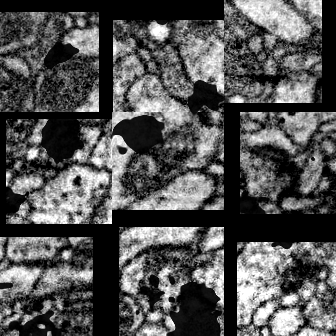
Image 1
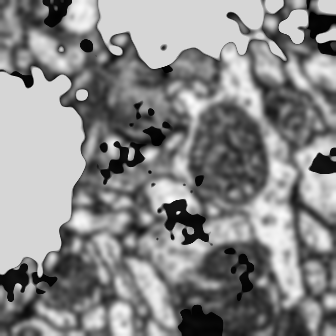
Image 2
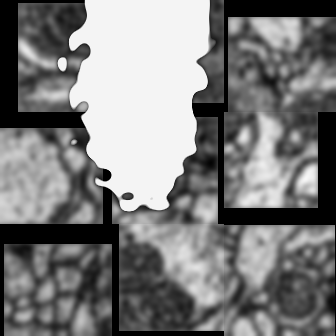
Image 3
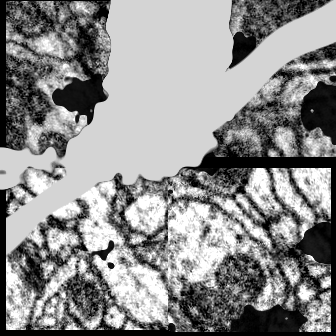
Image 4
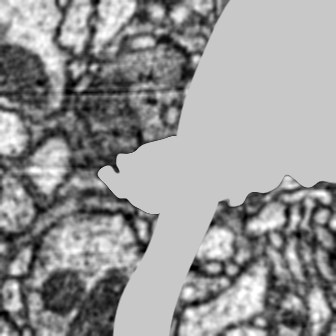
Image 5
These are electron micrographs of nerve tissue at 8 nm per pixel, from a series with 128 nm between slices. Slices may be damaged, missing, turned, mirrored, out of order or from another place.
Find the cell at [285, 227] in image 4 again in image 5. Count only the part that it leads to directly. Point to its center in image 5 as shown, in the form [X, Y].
[15, 214]

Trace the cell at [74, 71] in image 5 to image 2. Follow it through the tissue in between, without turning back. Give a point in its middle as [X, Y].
[294, 115]

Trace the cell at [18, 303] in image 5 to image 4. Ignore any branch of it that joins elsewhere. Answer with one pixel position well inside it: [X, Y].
[308, 290]

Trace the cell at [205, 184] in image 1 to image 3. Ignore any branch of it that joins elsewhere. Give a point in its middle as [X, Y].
[207, 217]

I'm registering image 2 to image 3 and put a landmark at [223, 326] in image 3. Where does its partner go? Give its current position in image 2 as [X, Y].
[154, 318]

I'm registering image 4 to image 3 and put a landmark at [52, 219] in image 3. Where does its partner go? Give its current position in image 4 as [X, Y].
[298, 212]

